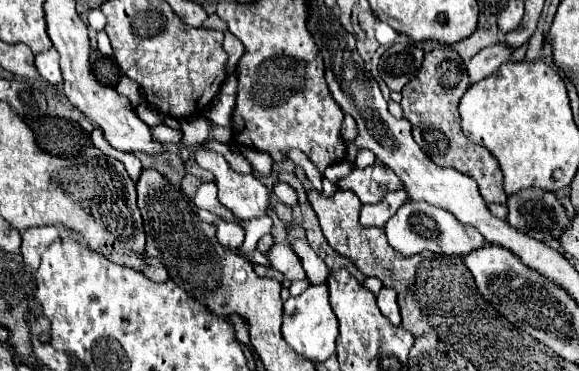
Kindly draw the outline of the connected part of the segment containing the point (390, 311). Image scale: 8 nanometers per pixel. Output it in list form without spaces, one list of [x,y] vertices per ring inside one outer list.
[[[383,287],[377,295],[377,305],[381,309],[381,313],[393,323],[399,325],[401,323],[401,315],[399,315],[399,305],[397,305],[397,293],[391,287]]]

